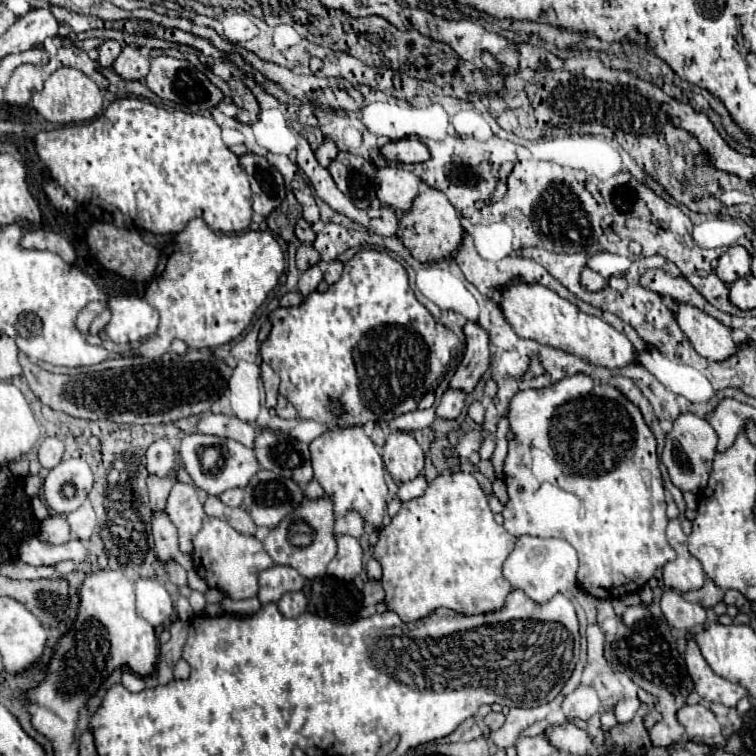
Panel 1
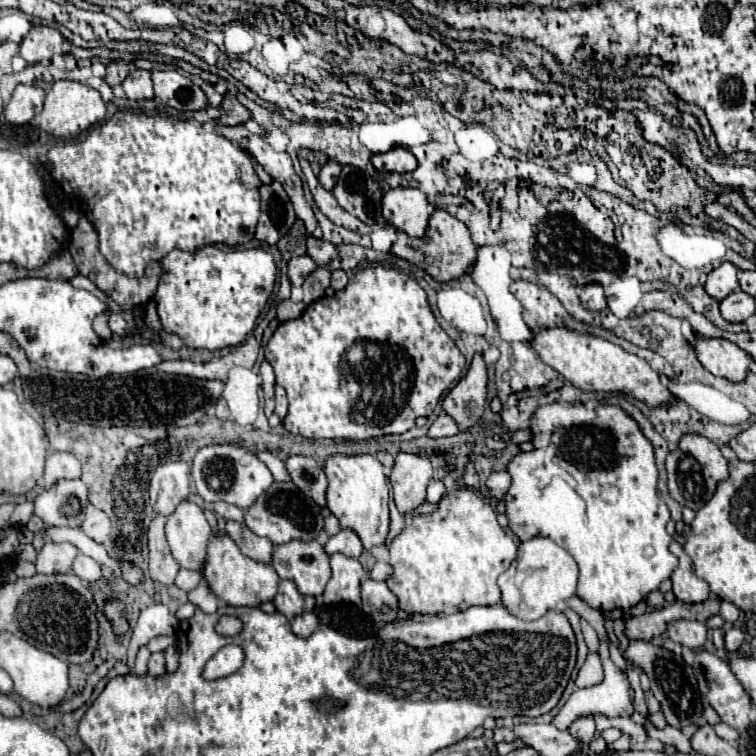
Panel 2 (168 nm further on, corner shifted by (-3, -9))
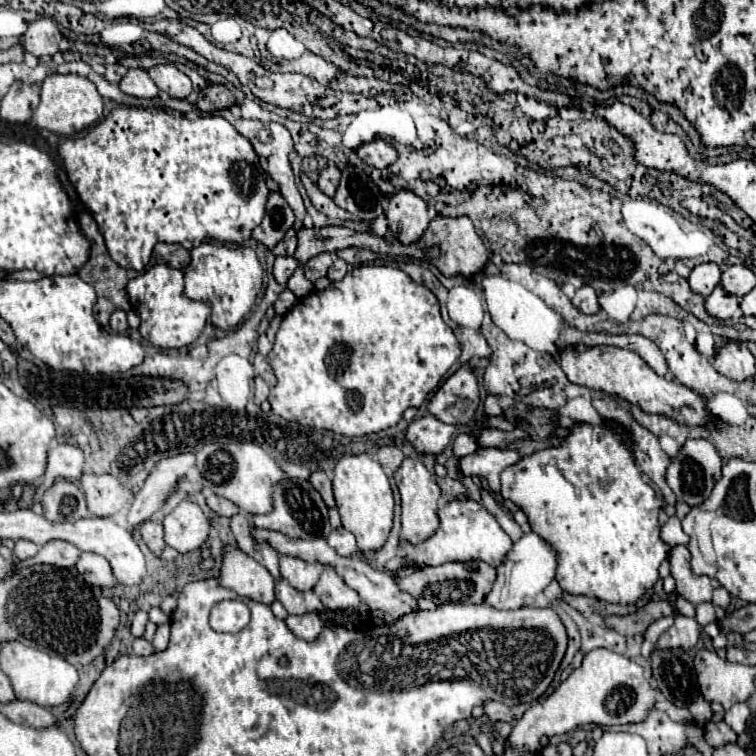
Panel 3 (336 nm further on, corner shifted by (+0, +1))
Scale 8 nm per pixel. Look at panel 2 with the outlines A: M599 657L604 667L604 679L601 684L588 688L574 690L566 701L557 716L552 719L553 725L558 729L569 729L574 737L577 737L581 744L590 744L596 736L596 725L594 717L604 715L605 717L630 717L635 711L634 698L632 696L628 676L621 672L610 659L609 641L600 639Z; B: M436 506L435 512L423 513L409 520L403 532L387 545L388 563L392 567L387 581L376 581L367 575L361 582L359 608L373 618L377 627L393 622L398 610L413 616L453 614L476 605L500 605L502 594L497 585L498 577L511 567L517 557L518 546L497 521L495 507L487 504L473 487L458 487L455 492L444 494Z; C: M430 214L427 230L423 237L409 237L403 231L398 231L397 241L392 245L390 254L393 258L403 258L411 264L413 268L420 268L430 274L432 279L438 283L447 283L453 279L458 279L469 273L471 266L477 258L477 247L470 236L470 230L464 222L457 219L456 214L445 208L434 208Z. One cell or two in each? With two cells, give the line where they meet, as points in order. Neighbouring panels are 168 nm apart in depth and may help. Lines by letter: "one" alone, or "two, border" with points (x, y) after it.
A: two, border (593, 717), (580, 716), (568, 726), (569, 728)
B: two, border (386, 581), (386, 586), (395, 595), (400, 609)
C: one

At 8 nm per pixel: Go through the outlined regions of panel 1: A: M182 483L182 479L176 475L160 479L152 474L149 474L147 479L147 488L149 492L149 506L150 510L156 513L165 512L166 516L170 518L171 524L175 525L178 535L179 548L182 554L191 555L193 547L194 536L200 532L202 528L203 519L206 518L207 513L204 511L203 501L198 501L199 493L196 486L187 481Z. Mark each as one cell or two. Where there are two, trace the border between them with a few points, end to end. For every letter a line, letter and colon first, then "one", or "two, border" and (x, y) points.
A: two, border (178, 478), (171, 486), (167, 496), (165, 511)

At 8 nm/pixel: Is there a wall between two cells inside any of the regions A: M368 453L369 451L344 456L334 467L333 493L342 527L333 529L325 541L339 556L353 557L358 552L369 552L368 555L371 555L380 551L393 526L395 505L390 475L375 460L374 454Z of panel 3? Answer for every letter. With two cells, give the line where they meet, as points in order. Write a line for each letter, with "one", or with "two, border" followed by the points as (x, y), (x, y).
A: two, border (342, 527), (354, 536), (358, 551)

